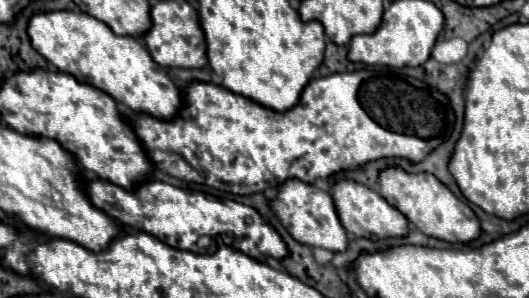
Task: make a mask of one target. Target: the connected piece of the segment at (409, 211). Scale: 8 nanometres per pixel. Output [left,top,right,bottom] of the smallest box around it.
[378,166,480,242]

